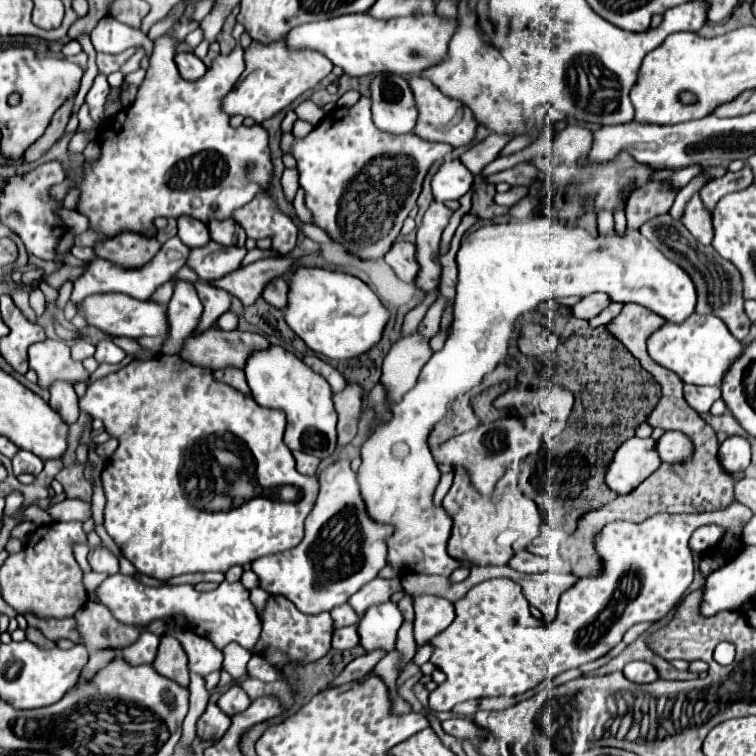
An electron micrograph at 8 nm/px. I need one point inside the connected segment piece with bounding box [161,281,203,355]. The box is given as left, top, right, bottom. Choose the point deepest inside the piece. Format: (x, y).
(185, 310)

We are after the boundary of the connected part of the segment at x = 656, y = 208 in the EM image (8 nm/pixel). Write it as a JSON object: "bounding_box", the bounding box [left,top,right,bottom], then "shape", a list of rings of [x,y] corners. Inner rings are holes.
{"bounding_box":[627,181,677,229],"shape":[[[651,181],[629,197],[627,229],[639,229],[649,219],[663,215],[671,209],[677,191],[667,181]]]}

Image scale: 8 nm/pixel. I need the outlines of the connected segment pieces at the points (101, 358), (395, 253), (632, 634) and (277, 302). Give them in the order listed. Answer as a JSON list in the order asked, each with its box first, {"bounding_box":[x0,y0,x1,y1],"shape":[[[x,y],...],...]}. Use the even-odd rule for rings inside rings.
[{"bounding_box":[95,339,127,363],"shape":[[[103,339],[97,343],[97,351],[95,351],[95,359],[99,363],[121,363],[127,357],[127,353],[117,347],[111,339]]]},{"bounding_box":[385,241,419,283],"shape":[[[399,241],[395,243],[389,253],[385,255],[387,265],[391,265],[391,269],[397,273],[399,279],[403,279],[405,283],[415,283],[417,273],[419,273],[419,263],[417,263],[417,247],[409,241]]]},{"bounding_box":[623,623,653,643],"shape":[[[639,623],[639,625],[633,625],[633,627],[625,633],[623,641],[625,641],[625,643],[633,643],[633,641],[635,641],[639,635],[643,635],[651,625],[653,625],[653,623]]]},{"bounding_box":[263,279,289,309],"shape":[[[277,279],[277,281],[271,281],[271,285],[267,285],[263,297],[269,305],[277,307],[277,309],[285,309],[287,307],[287,293],[289,293],[289,285],[285,279]]]}]

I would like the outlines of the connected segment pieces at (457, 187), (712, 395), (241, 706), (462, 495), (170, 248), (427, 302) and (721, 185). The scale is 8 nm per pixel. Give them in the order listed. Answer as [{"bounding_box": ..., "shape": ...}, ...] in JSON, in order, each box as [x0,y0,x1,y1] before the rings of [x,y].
[{"bounding_box":[431,159,473,203],"shape":[[[459,159],[445,161],[431,181],[433,197],[435,201],[441,203],[463,197],[471,189],[471,185],[473,185],[473,175]]]},{"bounding_box":[683,385,721,413],"shape":[[[685,385],[683,387],[685,393],[685,401],[697,411],[697,413],[707,413],[713,405],[713,401],[717,401],[721,397],[721,389],[719,387],[699,387],[699,385]]]},{"bounding_box":[217,685,251,715],"shape":[[[233,685],[233,687],[229,687],[229,689],[219,697],[217,705],[219,705],[219,709],[221,709],[223,713],[235,715],[235,713],[239,713],[239,711],[245,711],[245,709],[251,705],[251,699],[249,699],[249,695],[247,695],[239,685]]]},{"bounding_box":[443,471,543,567],"shape":[[[507,471],[503,477],[501,499],[497,493],[493,493],[489,499],[481,493],[475,493],[467,477],[463,477],[463,473],[455,473],[453,485],[443,499],[443,509],[453,519],[447,553],[469,567],[507,565],[515,553],[531,543],[531,537],[539,537],[543,525],[541,509],[535,501],[527,499],[519,487],[519,471]]]},{"bounding_box":[71,237,189,307],"shape":[[[173,237],[173,239],[169,239],[167,243],[161,245],[159,253],[147,265],[143,265],[139,269],[125,269],[121,265],[115,265],[111,261],[95,257],[89,263],[87,271],[75,281],[73,293],[71,293],[71,303],[75,303],[79,307],[85,301],[85,297],[89,297],[89,295],[95,295],[95,293],[113,293],[113,291],[131,293],[131,297],[135,297],[135,299],[149,299],[157,291],[157,287],[161,287],[165,281],[169,281],[185,265],[187,253],[189,253],[189,247],[183,245],[179,241],[179,237]]]},{"bounding_box":[402,287,439,336],"shape":[[[439,287],[428,293],[424,301],[416,308],[412,309],[405,316],[402,326],[402,336],[414,333],[420,322],[423,320],[427,310],[439,296]]]},{"bounding_box":[699,165,753,211],"shape":[[[745,165],[741,171],[737,173],[731,173],[727,171],[723,177],[717,177],[713,181],[709,181],[701,191],[699,191],[699,197],[703,201],[703,205],[713,211],[715,205],[719,203],[721,197],[729,195],[729,193],[735,193],[735,191],[743,191],[751,185],[753,181],[753,175],[751,175],[751,169]]]}]

